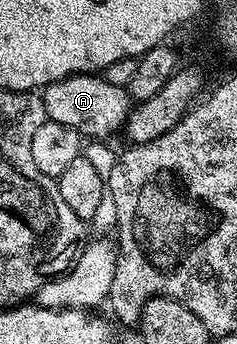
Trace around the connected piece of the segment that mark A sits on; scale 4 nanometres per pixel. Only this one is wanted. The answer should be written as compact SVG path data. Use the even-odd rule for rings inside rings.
M100 74L67 76L49 84L43 89L42 95L49 120L62 122L62 126L70 126L70 130L80 133L81 137L92 142L104 142L107 136L119 133L127 124L128 113L134 107L127 88L114 86L114 82L106 82Z

